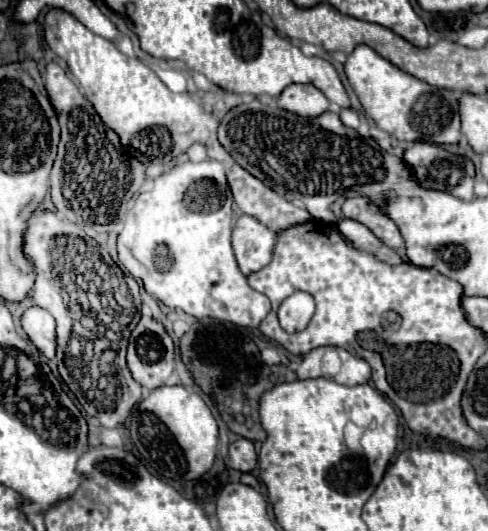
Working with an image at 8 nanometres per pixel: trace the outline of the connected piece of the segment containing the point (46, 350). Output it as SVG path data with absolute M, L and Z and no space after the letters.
M32 306L24 310L22 316L22 326L34 346L46 356L46 358L56 358L56 320L52 318L50 312L44 308Z

